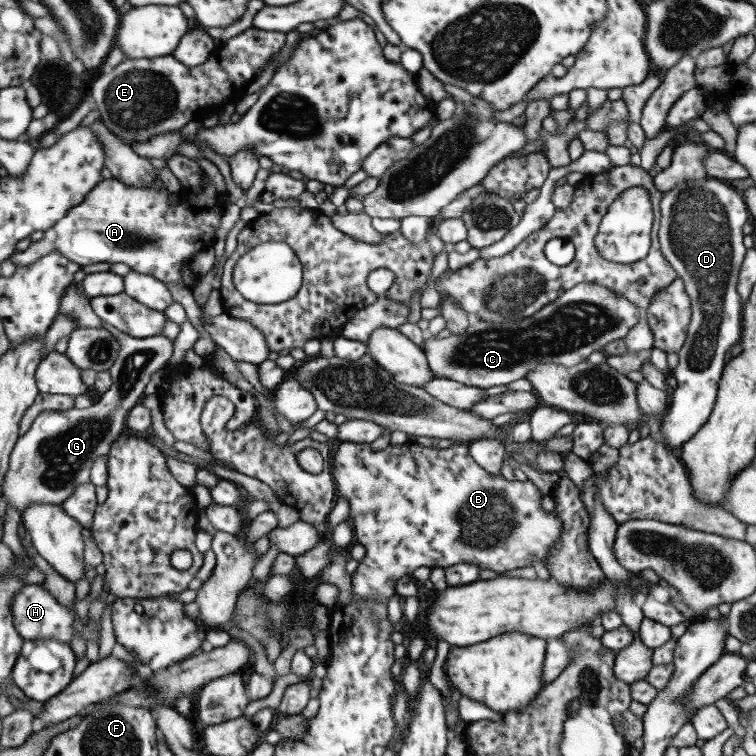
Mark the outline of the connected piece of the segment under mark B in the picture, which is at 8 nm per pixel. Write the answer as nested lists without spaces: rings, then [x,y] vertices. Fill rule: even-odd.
[[[409,441],[406,444],[400,446],[394,446],[390,444],[384,450],[380,452],[373,452],[370,448],[370,444],[356,444],[352,442],[342,442],[334,454],[334,462],[331,465],[331,474],[336,484],[336,499],[343,497],[350,505],[350,514],[348,522],[353,526],[354,539],[351,544],[363,544],[366,550],[366,556],[359,562],[357,570],[352,574],[352,594],[353,600],[359,603],[366,599],[374,599],[376,603],[389,604],[389,598],[396,594],[394,586],[396,582],[406,576],[411,575],[413,571],[422,566],[434,568],[443,568],[444,570],[454,564],[474,564],[481,570],[491,570],[497,574],[504,574],[506,571],[516,570],[516,568],[533,567],[546,568],[546,558],[550,554],[550,550],[554,548],[554,545],[559,539],[560,533],[563,531],[563,522],[560,517],[555,513],[546,513],[542,510],[542,493],[540,490],[530,481],[526,482],[509,482],[502,475],[492,475],[489,472],[484,471],[469,454],[468,443],[460,443],[446,448],[445,450],[439,450],[436,448],[425,448],[422,445],[418,445],[416,442]]]

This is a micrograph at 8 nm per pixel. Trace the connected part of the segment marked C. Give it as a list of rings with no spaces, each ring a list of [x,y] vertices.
[[[580,283],[536,314],[519,321],[488,322],[467,315],[469,325],[463,332],[442,339],[428,339],[423,351],[435,377],[486,389],[526,378],[537,364],[576,366],[609,342],[623,339],[642,316],[635,304],[610,288]]]

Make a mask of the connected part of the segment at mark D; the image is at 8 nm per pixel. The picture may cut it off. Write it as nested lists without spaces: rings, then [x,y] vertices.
[[[714,177],[706,179],[696,179],[696,180],[687,180],[674,185],[670,190],[662,193],[662,200],[660,202],[660,228],[658,231],[658,238],[661,248],[661,253],[664,255],[664,258],[670,263],[670,266],[676,271],[677,276],[679,276],[684,281],[685,291],[688,293],[688,296],[691,300],[692,307],[692,316],[689,324],[689,329],[687,330],[687,337],[682,345],[682,348],[679,350],[679,363],[678,366],[671,370],[669,375],[672,375],[676,378],[678,382],[678,387],[670,391],[669,405],[667,406],[666,415],[662,417],[660,421],[660,433],[662,435],[664,448],[668,448],[668,452],[672,452],[678,456],[684,444],[688,440],[692,439],[692,436],[696,435],[696,432],[700,431],[700,428],[703,428],[704,424],[709,420],[710,414],[714,408],[714,403],[717,397],[717,388],[718,381],[721,379],[722,373],[724,372],[724,366],[727,363],[730,357],[730,348],[734,344],[740,342],[743,326],[743,298],[738,294],[737,282],[739,277],[739,270],[742,266],[742,261],[744,260],[747,248],[743,243],[745,238],[742,227],[744,224],[748,223],[748,209],[746,203],[744,202],[744,197],[740,191],[735,189],[728,182],[715,179]]]

